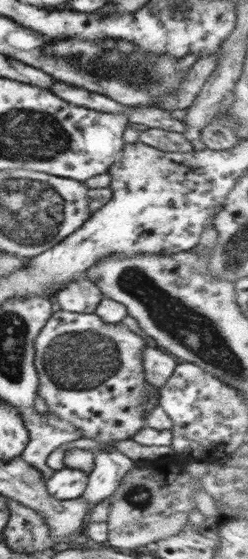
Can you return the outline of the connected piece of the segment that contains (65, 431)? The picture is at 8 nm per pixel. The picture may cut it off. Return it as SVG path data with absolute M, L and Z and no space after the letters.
M34 407L16 408L29 432L29 442L21 456L28 464L38 468L47 482L54 473L53 469L46 465L48 456L64 443L80 439L82 434L77 433L74 425L60 420L50 411L46 415L41 415Z

